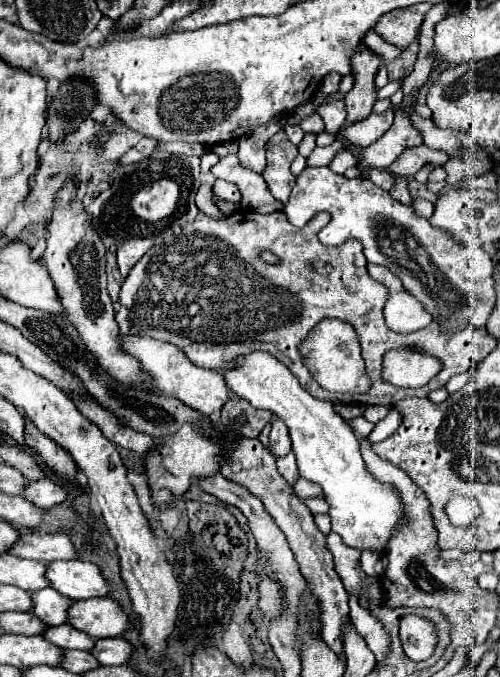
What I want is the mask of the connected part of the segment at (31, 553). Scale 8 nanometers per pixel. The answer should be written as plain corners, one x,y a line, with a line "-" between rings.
24,533
18,535
18,541
14,541
14,545
10,545
8,549
10,555
16,557
26,557
26,559
34,559
40,563
50,563
56,559
74,559
74,545
72,541
62,535
38,535
38,533

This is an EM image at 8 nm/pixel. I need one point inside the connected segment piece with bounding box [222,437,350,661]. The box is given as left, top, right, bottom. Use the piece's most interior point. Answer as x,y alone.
249,463

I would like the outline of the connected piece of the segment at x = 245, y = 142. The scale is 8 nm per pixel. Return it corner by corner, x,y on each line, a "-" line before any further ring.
272,117
266,125
260,125
258,129
254,129
254,133
242,137
238,141
240,143
238,157
240,157
242,165
260,173
266,167
266,143
282,127
284,127
284,117

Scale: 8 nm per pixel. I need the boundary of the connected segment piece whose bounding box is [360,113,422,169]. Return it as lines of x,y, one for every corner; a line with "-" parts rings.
396,113
394,125
362,153
360,167
388,167
392,165
404,149
416,147
422,143
422,135
412,127
410,119
402,113

